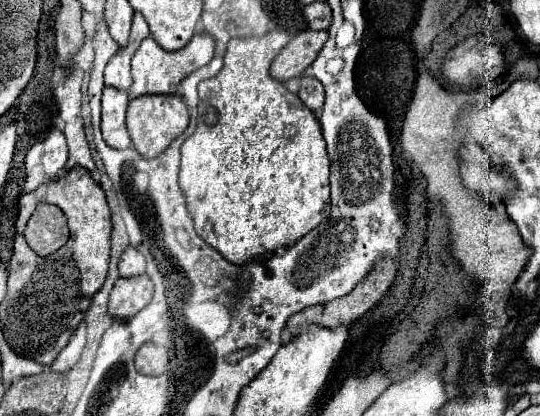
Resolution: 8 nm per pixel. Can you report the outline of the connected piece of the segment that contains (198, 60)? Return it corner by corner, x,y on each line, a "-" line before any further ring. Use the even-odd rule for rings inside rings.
195,33
191,41
179,49
179,51
165,51
161,49
151,37
143,39
139,49
135,51
131,59
131,75
133,75
133,85
129,89
129,99
135,99
139,95
153,95
153,93
175,93
175,87
185,79
189,73
197,71
199,67
207,65
213,59
213,49
215,49
215,39
207,33

